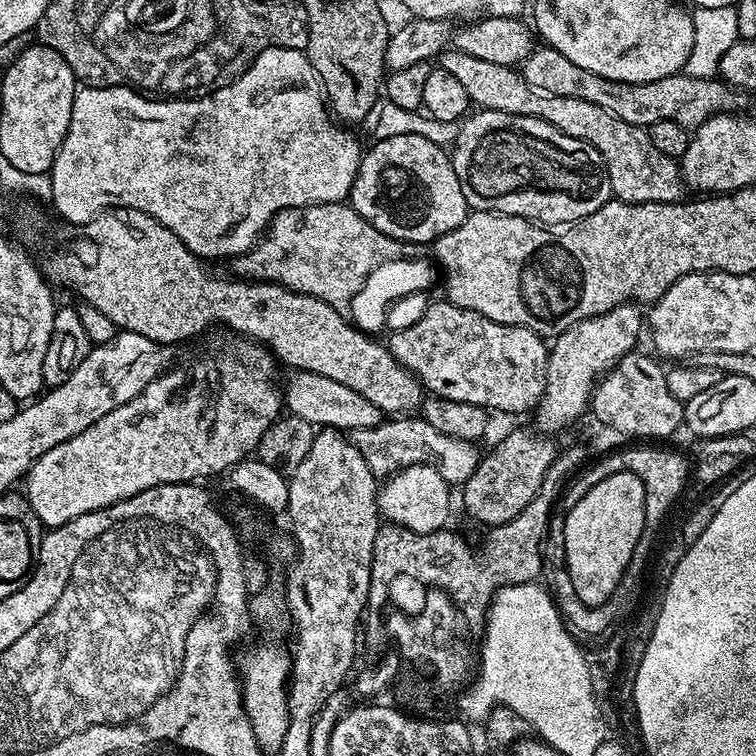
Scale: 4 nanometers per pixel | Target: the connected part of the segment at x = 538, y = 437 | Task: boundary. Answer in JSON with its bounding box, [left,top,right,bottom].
[462,428,558,526]

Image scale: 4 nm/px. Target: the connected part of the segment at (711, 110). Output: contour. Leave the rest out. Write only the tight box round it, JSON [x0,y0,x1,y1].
[522,46,742,130]

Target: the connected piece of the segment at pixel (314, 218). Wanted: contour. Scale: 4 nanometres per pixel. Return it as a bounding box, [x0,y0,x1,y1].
[231,203,429,313]

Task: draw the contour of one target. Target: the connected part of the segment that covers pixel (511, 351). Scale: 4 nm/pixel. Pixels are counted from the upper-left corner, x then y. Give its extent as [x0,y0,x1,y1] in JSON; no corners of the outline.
[386,302,549,413]

